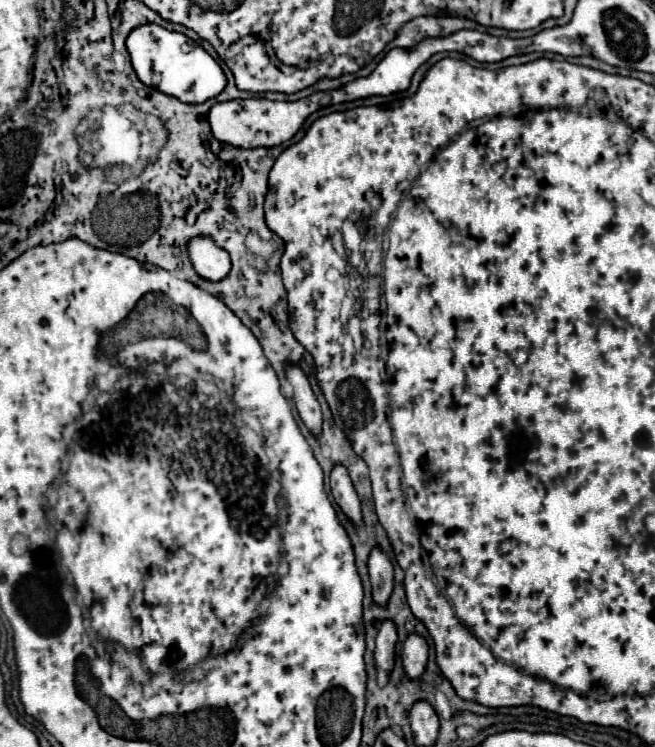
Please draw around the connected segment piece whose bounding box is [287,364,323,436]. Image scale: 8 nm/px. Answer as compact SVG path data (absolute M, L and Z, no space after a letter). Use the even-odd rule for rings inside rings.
M287 364L287 378L289 382L293 384L295 388L295 406L297 406L297 412L303 420L303 424L309 428L311 434L319 436L321 434L321 408L319 408L319 402L309 386L309 380L307 376L303 374L301 368L293 366L293 364Z

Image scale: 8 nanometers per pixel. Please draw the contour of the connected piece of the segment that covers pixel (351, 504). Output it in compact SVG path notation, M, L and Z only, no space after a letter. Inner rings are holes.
M335 466L331 472L331 494L343 514L351 520L355 530L363 528L363 514L361 514L361 502L357 498L357 492L351 484L351 478L347 476L347 470L343 466Z

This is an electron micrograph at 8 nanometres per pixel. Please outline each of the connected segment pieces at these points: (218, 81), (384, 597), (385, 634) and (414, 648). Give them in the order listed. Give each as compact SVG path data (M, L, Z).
M145 24L129 34L127 50L131 54L133 68L145 86L175 96L181 102L201 104L219 96L219 92L223 92L227 86L227 78L221 66L197 42L181 32L171 32L157 24Z
M375 548L369 556L369 576L371 576L375 604L387 606L389 596L393 592L393 566L379 548Z
M383 622L377 634L377 648L375 648L375 666L377 670L385 670L391 674L395 666L395 644L397 644L397 630L393 622Z
M411 634L403 644L401 656L403 656L405 674L411 676L411 680L417 680L425 672L425 666L427 666L427 658L429 658L427 642L421 636Z

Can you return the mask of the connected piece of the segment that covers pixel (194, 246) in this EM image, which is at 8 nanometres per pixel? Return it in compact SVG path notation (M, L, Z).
M205 236L193 238L189 242L189 256L195 272L205 280L219 282L231 270L229 254L223 248L215 246L211 238L205 238Z

